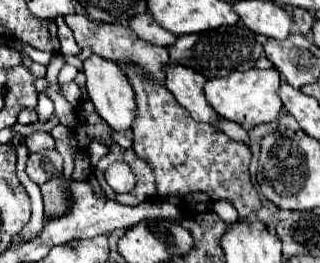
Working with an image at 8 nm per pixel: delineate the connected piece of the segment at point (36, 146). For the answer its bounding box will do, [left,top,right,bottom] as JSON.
[25,131,55,153]

